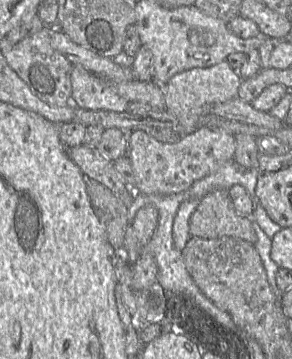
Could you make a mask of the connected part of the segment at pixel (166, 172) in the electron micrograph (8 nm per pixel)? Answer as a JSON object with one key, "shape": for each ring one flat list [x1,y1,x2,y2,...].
{"shape":[[206,126,184,135,175,143,163,143,148,135,143,130,135,130,131,135,129,150,127,152,127,157,130,160,134,174,134,186,130,188,134,188,135,193,147,195,179,193,187,190,194,182,210,175,225,163,233,160,234,154,235,136,221,130,213,130]]}

